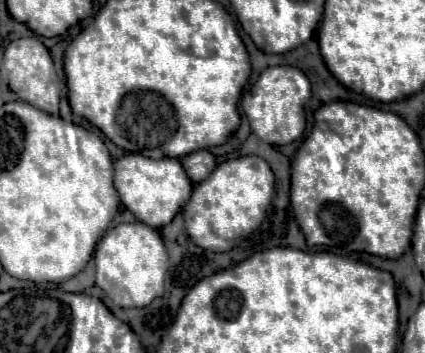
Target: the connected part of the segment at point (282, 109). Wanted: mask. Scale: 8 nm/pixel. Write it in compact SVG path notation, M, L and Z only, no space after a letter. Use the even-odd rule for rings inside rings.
M291 65L267 67L259 81L243 93L241 109L245 111L251 131L271 145L287 145L299 139L305 131L305 103L311 97L311 83L307 75Z

